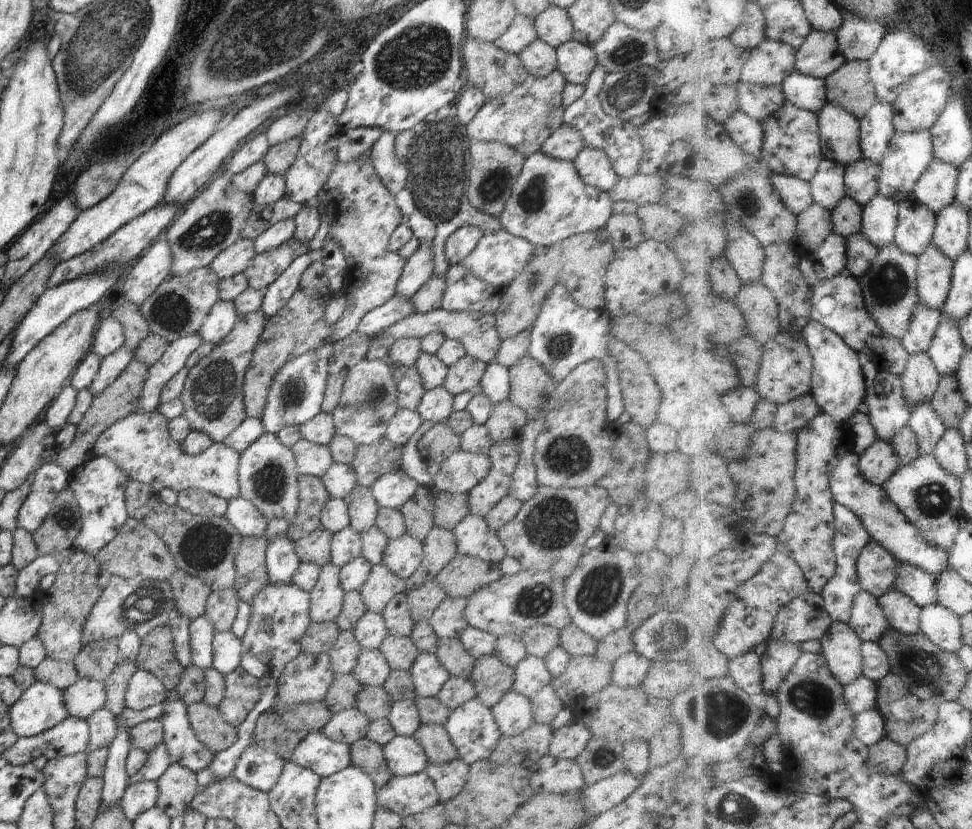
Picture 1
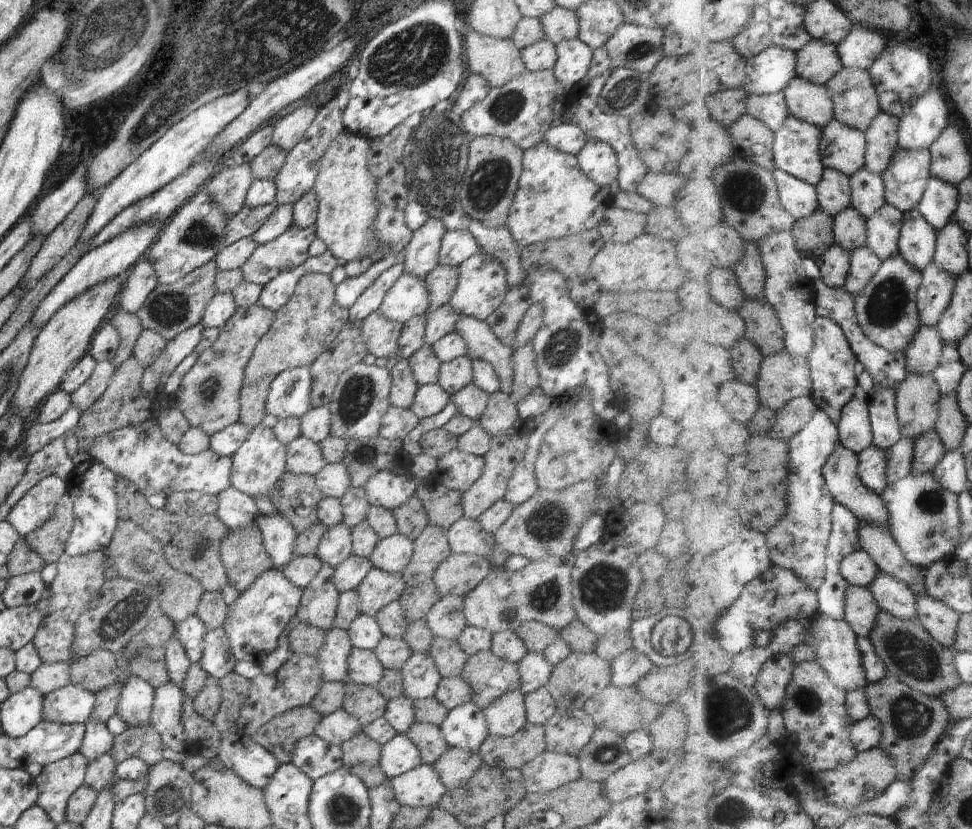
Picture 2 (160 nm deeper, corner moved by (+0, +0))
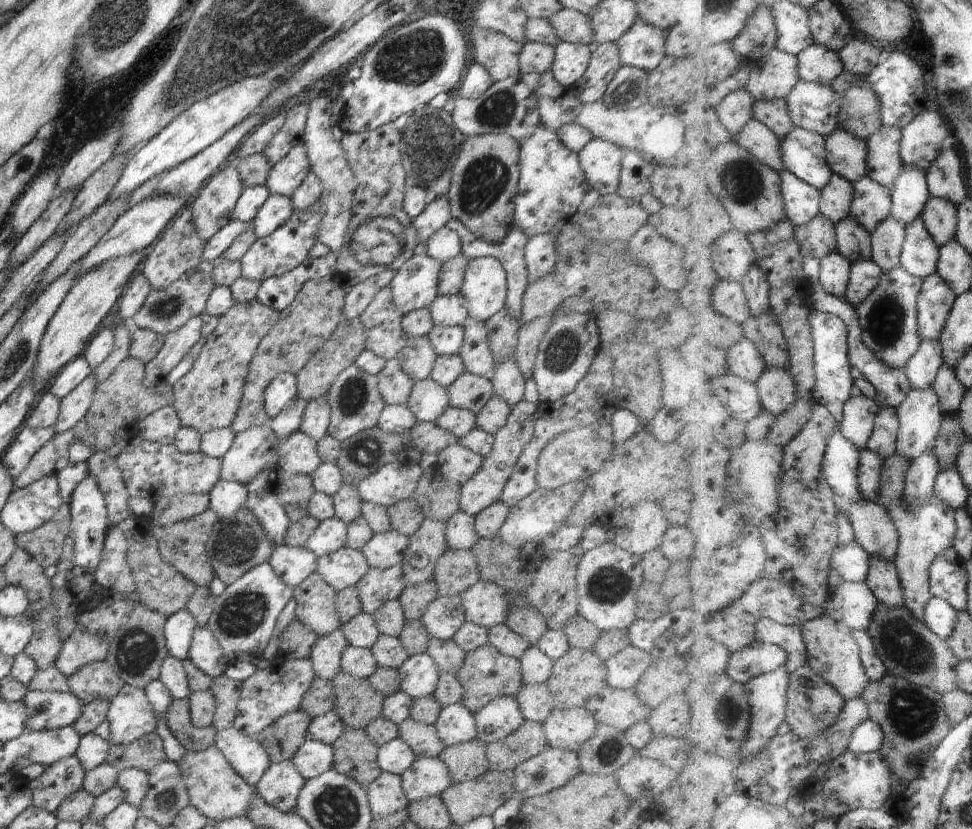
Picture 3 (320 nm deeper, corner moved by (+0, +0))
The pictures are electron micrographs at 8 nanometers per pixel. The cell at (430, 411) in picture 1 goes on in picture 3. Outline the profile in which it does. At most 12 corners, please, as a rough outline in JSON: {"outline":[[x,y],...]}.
{"outline":[[415,382],[406,406],[417,421],[435,422],[450,404],[446,388]]}

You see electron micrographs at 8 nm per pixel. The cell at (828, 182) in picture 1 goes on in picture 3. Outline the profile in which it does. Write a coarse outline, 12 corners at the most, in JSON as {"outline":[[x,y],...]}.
{"outline":[[836,174],[822,196],[822,214],[838,224],[850,216],[854,184]]}

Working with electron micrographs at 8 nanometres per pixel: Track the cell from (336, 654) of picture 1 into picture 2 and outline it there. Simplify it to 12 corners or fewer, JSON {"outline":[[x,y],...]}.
{"outline":[[334,627],[316,657],[325,682],[348,682],[352,650]]}

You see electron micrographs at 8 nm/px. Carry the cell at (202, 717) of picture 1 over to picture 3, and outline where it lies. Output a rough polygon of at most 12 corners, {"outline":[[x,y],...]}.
{"outline":[[189,698],[173,699],[165,722],[185,750],[215,746],[216,730],[192,724]]}

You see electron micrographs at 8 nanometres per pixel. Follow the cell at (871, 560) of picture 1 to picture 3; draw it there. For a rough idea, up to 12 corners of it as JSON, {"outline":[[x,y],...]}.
{"outline":[[850,542],[834,556],[850,582],[866,582],[870,554]]}

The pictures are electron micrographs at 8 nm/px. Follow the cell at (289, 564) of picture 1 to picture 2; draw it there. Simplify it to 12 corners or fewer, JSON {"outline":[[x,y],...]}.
{"outline":[[280,513],[260,515],[257,528],[274,568],[294,558],[297,533]]}

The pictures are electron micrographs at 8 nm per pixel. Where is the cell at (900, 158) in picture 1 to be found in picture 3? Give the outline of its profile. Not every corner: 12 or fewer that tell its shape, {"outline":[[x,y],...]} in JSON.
{"outline":[[908,168],[896,182],[894,216],[908,226],[922,218],[930,186]]}

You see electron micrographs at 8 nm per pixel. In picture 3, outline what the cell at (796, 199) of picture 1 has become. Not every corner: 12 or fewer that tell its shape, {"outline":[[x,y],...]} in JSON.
{"outline":[[782,170],[782,194],[794,225],[820,214],[822,192]]}

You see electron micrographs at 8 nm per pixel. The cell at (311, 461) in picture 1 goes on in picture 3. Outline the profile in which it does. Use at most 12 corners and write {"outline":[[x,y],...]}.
{"outline":[[300,431],[280,438],[277,464],[310,475],[322,463],[317,442]]}

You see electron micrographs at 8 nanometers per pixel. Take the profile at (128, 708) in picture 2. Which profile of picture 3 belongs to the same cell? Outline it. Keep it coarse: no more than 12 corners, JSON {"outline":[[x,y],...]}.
{"outline":[[125,684],[109,702],[110,745],[155,733],[145,690]]}

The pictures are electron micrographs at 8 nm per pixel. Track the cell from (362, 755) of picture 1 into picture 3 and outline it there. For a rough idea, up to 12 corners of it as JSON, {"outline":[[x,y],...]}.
{"outline":[[347,728],[331,746],[333,768],[365,790],[382,774],[378,747]]}

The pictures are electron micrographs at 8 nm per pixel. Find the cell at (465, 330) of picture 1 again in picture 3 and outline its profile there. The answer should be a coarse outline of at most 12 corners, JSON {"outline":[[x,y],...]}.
{"outline":[[514,359],[495,364],[494,393],[511,408],[526,381]]}

